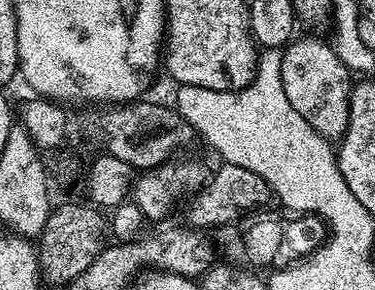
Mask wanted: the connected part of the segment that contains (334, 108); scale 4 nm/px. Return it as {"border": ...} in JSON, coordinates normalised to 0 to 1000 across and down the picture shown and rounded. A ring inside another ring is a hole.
{"border":[[[816,117],[803,131],[787,131],[749,169],[752,210],[747,214],[747,269],[757,297],[757,324],[768,324],[768,352],[779,352],[779,379],[800,393],[869,483],[883,490],[909,486],[912,469],[923,459],[928,407],[933,403],[933,307],[939,300],[939,248],[923,234],[917,214],[899,193],[888,148],[859,138],[843,138],[840,121]]]}

